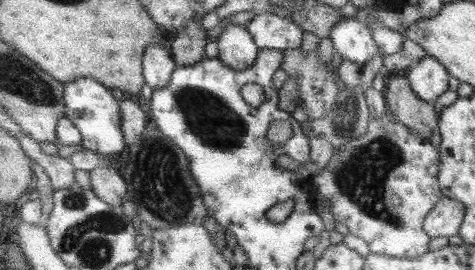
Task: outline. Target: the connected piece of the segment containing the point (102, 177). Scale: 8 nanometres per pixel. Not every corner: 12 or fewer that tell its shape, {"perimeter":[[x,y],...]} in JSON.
{"perimeter":[[114,167],[89,172],[91,189],[100,200],[122,207],[128,186]]}

